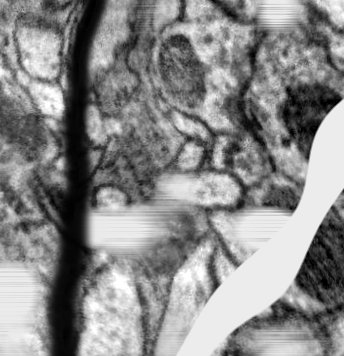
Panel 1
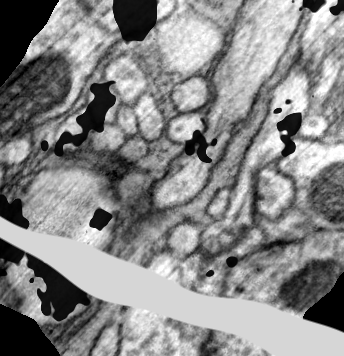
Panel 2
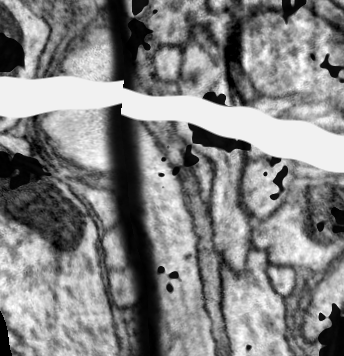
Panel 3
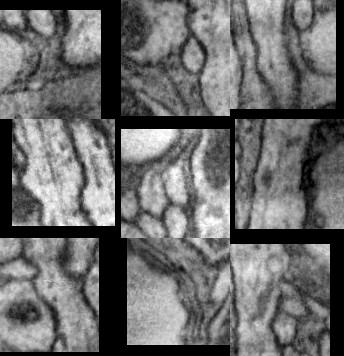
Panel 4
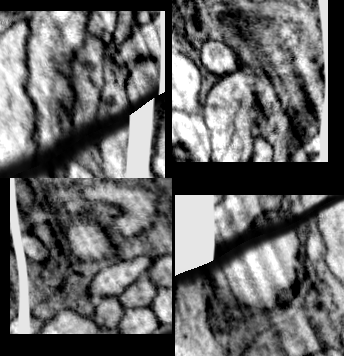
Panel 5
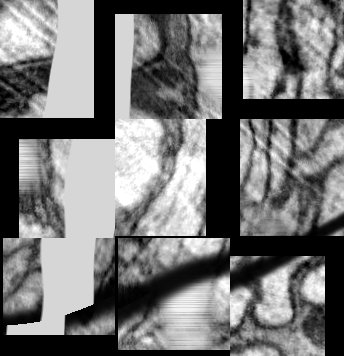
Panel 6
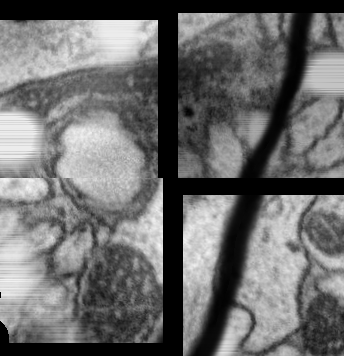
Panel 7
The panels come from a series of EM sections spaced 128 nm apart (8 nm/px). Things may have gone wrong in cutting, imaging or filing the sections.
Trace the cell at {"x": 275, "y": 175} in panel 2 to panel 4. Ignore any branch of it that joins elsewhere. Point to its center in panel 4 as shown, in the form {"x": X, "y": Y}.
{"x": 13, "y": 312}

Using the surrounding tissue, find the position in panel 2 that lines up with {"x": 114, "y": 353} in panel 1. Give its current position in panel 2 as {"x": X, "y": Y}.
{"x": 278, "y": 3}

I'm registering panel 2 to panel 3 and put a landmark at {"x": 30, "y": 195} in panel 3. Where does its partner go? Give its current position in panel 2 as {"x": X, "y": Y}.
{"x": 20, "y": 100}

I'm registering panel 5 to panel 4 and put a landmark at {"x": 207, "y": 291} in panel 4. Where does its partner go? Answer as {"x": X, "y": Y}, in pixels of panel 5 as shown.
{"x": 320, "y": 293}

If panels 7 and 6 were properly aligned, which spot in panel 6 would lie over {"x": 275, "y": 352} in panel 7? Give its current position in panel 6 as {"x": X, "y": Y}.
{"x": 276, "y": 342}

